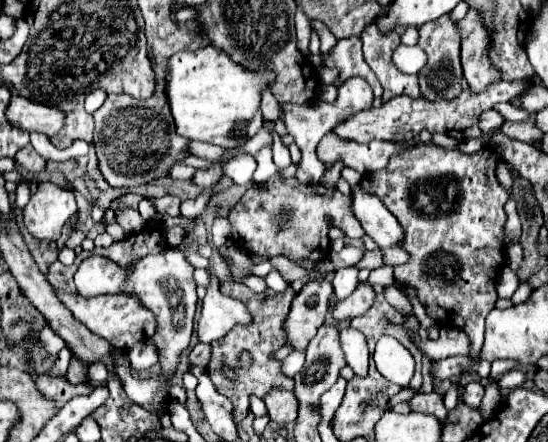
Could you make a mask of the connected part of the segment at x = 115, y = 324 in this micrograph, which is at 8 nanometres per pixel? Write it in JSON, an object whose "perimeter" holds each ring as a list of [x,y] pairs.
{"perimeter":[[[53,262],[49,264],[49,272],[47,272],[47,280],[53,286],[57,298],[67,306],[67,310],[71,310],[71,314],[85,324],[91,332],[95,332],[97,336],[107,338],[111,344],[117,344],[119,350],[127,350],[131,348],[135,342],[141,342],[145,338],[149,338],[155,332],[155,316],[153,312],[145,310],[141,306],[141,302],[133,296],[127,294],[115,294],[115,296],[97,296],[97,298],[81,298],[75,290],[73,284],[73,266],[63,266],[61,262]]]}

